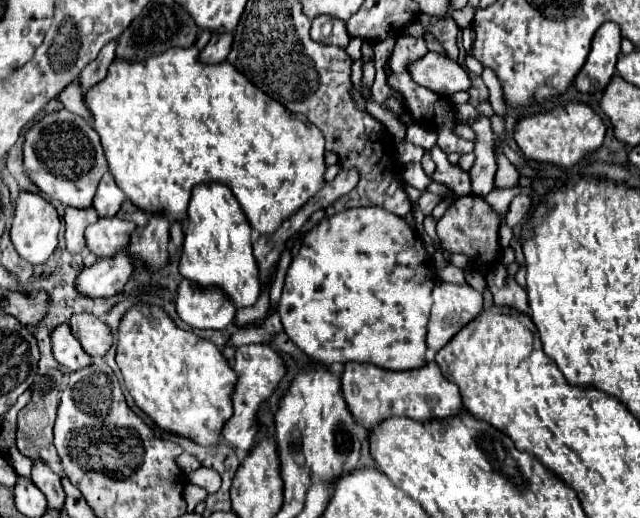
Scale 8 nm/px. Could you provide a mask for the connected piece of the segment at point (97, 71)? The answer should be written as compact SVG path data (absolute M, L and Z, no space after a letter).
M115 40L109 42L109 44L103 48L103 52L99 52L99 56L95 58L95 62L91 62L91 64L85 66L83 74L79 76L79 86L83 88L83 92L89 90L91 86L99 84L99 82L107 76L107 70L109 70L109 66L111 66L111 62L115 60L115 46L117 46Z

